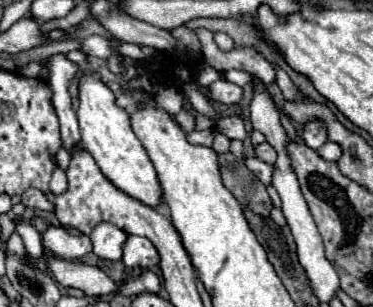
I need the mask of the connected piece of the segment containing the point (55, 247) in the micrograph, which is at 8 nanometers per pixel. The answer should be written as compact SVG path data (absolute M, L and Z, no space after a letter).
M49 226L43 232L43 246L52 255L66 260L82 258L93 250L88 235L69 234L61 226Z

